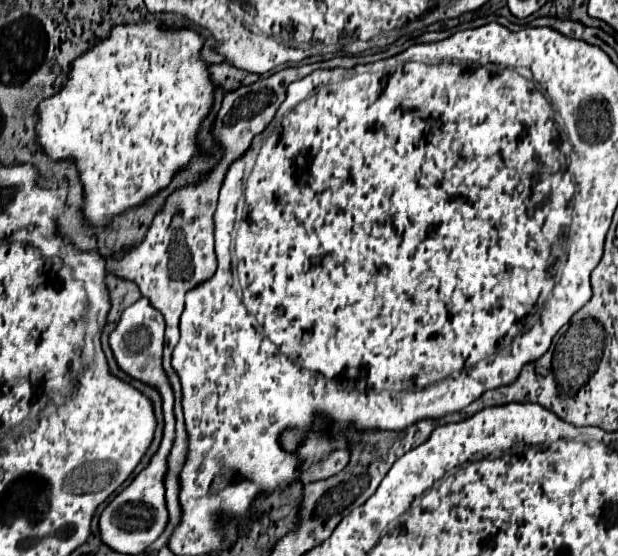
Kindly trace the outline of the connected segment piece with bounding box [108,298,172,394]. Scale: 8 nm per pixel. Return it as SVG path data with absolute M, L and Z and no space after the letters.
M140 298L136 304L128 306L116 328L110 332L108 336L112 354L116 358L116 362L121 370L123 370L130 378L138 378L142 368L144 368L144 384L154 386L158 390L158 394L172 394L172 388L168 384L168 378L162 370L162 348L164 348L164 318L158 310L154 310L150 306L150 302L146 298Z

